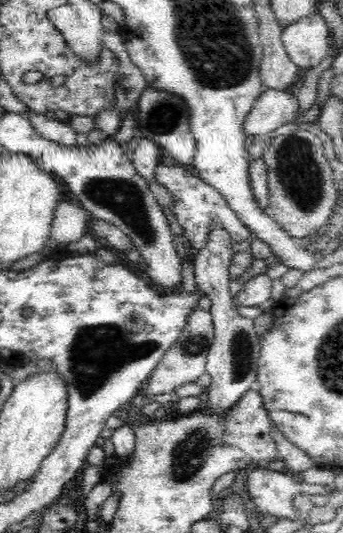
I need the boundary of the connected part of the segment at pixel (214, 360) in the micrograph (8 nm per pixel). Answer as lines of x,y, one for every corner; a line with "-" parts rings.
211,223
209,240
201,251
193,252
191,270
198,289
204,291
211,300
210,312
214,323
214,340
206,361
206,372
211,376
208,386
206,411
211,414
224,414
233,407
247,391
258,375
260,358
260,336
254,329
254,321
243,317
238,308
233,306
229,292
229,266
233,257
229,235
218,223

